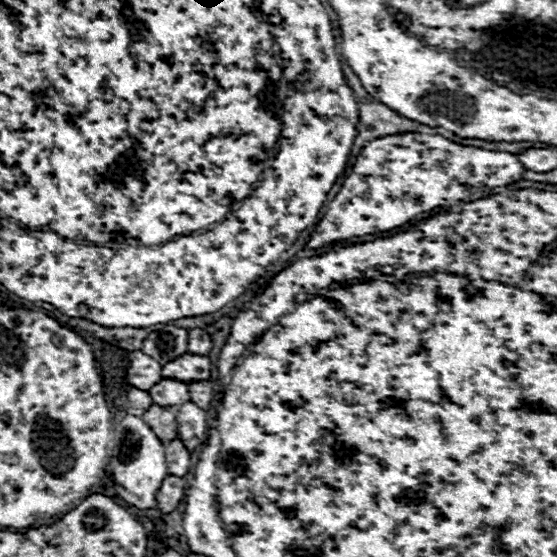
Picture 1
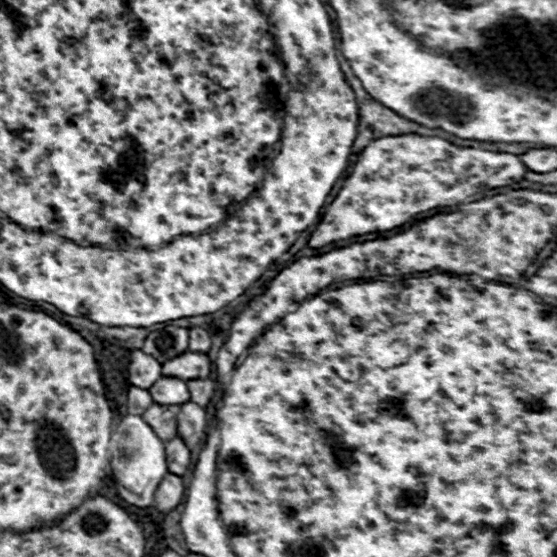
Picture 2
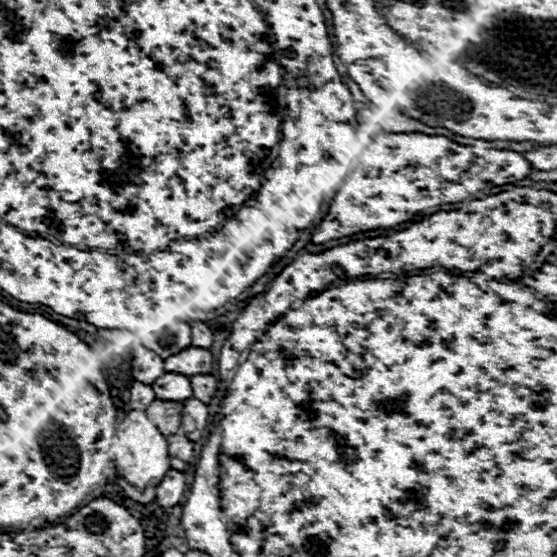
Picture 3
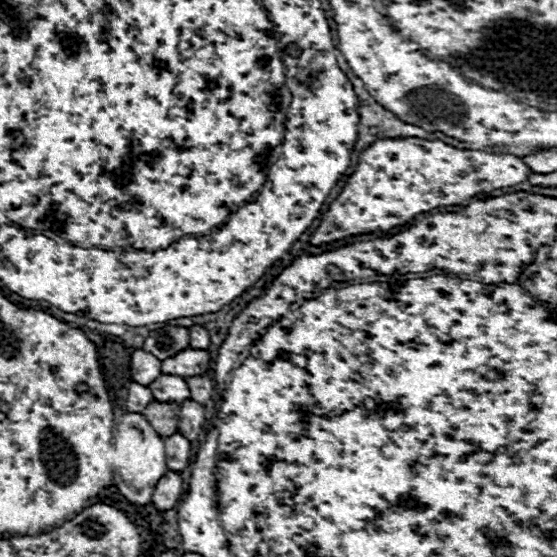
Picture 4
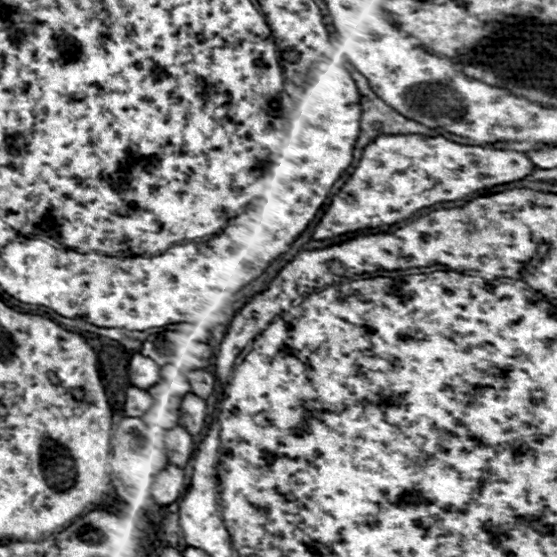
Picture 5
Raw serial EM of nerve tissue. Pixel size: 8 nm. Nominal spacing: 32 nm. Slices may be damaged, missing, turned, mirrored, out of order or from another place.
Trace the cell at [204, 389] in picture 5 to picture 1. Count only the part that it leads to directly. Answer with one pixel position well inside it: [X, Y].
[201, 392]

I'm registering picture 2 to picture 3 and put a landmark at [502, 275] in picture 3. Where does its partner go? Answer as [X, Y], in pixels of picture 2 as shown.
[499, 278]

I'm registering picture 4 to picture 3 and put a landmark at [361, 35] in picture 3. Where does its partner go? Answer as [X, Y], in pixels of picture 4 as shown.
[364, 32]

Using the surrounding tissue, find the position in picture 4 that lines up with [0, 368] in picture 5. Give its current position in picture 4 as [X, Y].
[2, 363]

